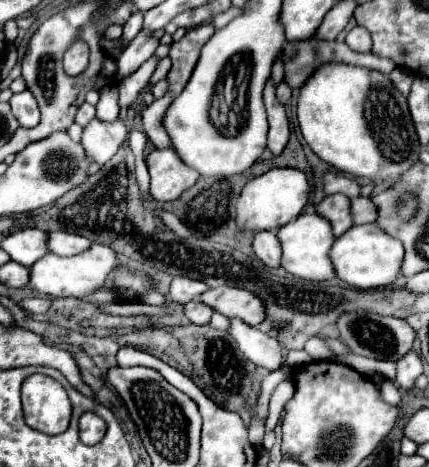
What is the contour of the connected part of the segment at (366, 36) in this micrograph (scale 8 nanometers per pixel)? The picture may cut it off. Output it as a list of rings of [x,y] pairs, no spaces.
[[[354,26],[348,34],[346,34],[346,44],[350,48],[356,48],[358,52],[368,52],[372,48],[372,38],[370,32],[362,26]]]

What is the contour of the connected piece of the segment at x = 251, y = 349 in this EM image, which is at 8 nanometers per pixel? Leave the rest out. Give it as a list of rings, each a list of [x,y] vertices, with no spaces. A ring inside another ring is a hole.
[[[228,318],[228,334],[238,342],[240,352],[252,360],[256,366],[262,366],[266,370],[278,370],[280,368],[280,344],[278,340],[270,338],[268,334],[260,332],[254,326],[248,326],[240,318]]]

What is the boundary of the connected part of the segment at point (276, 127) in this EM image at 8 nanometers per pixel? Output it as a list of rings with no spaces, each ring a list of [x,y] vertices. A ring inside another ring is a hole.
[[[268,80],[266,88],[264,88],[264,104],[266,104],[266,112],[268,112],[268,124],[270,124],[270,132],[268,132],[268,150],[278,156],[282,154],[284,146],[288,144],[288,118],[286,118],[286,110],[282,104],[276,102],[276,94],[274,94],[274,86]]]

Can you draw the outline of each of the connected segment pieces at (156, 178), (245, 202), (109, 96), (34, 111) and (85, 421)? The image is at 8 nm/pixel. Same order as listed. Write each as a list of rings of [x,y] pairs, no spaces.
[[[152,150],[146,156],[150,174],[150,194],[160,202],[176,200],[184,190],[196,184],[198,172],[186,166],[180,156],[172,150]]]
[[[272,168],[266,174],[252,178],[242,188],[242,194],[236,202],[236,224],[244,232],[278,230],[298,218],[298,214],[308,202],[308,194],[310,194],[310,186],[304,172],[296,168]]]
[[[104,86],[100,90],[100,100],[96,104],[96,118],[116,120],[116,116],[118,116],[118,88]]]
[[[24,90],[20,94],[14,94],[10,98],[10,106],[12,106],[12,112],[16,116],[16,120],[20,122],[20,126],[26,126],[26,128],[32,128],[38,124],[40,120],[40,110],[38,110],[38,104],[32,96],[32,92]]]
[[[86,412],[82,414],[82,420],[80,420],[80,440],[84,444],[96,444],[106,432],[106,426],[104,426],[104,420],[100,416],[94,416],[92,412]]]

